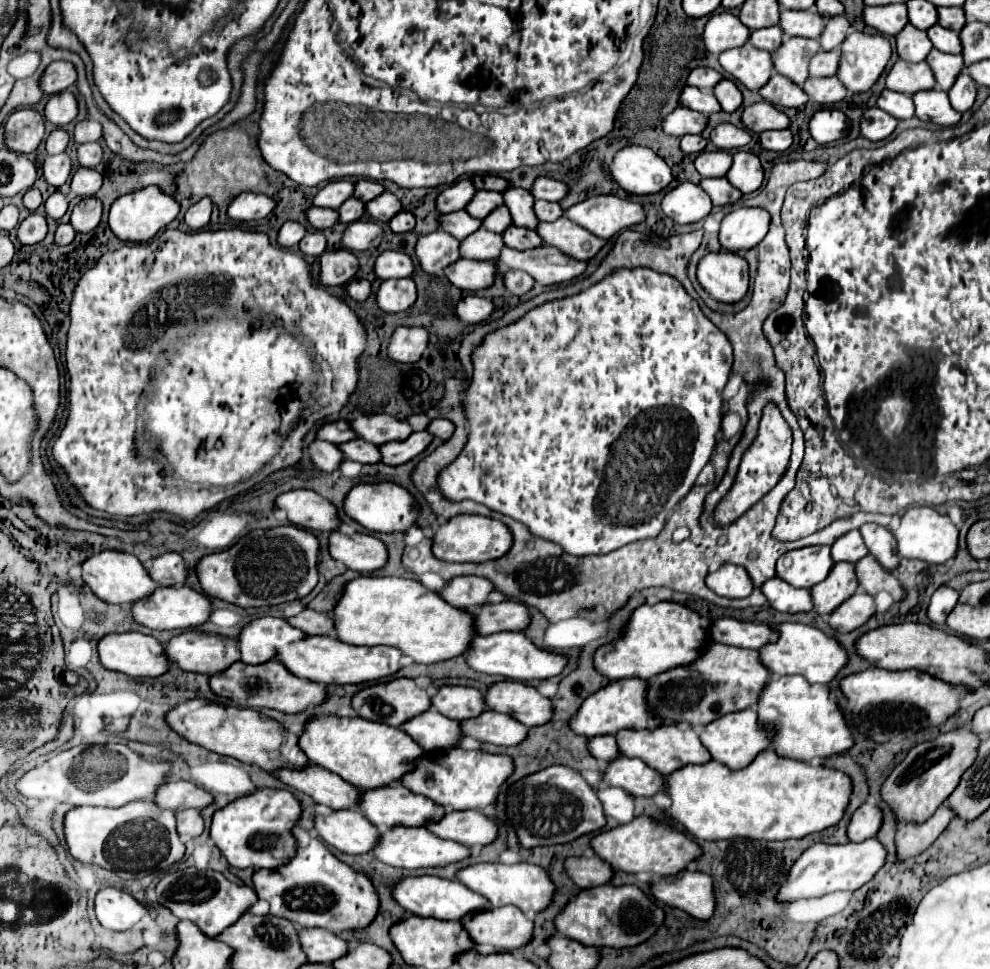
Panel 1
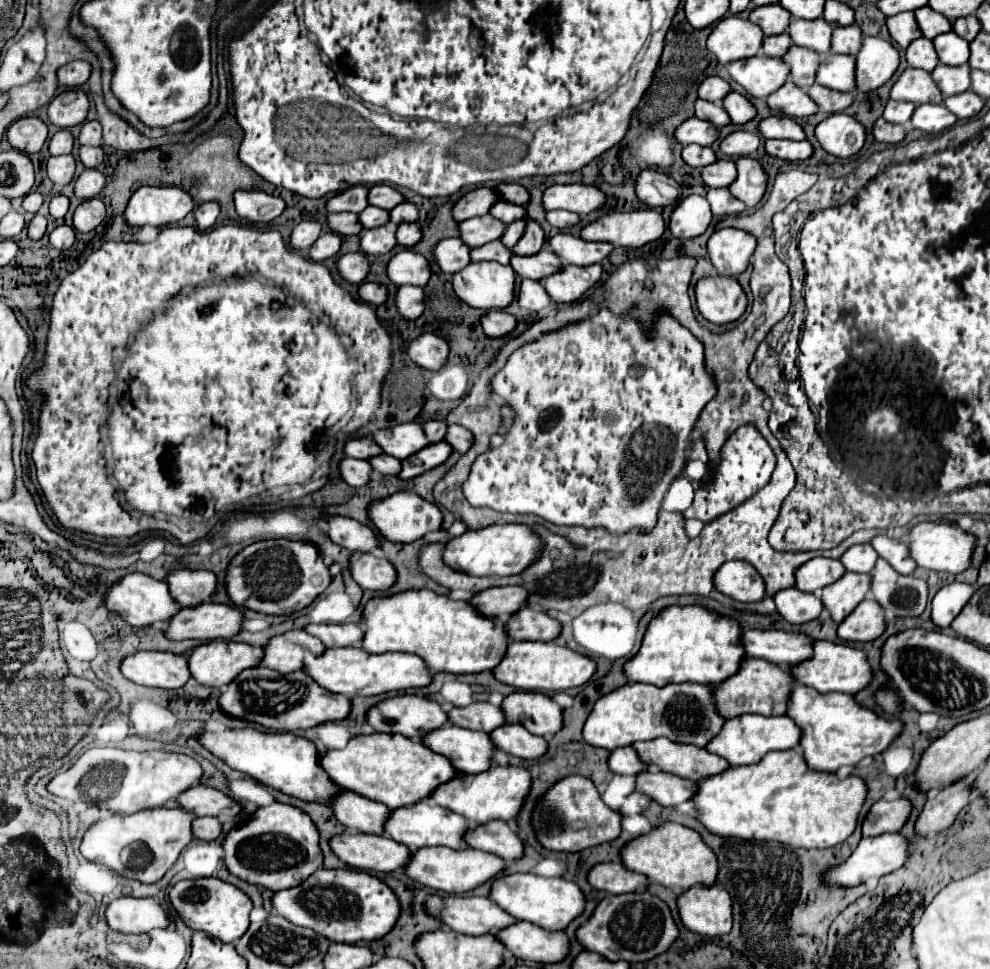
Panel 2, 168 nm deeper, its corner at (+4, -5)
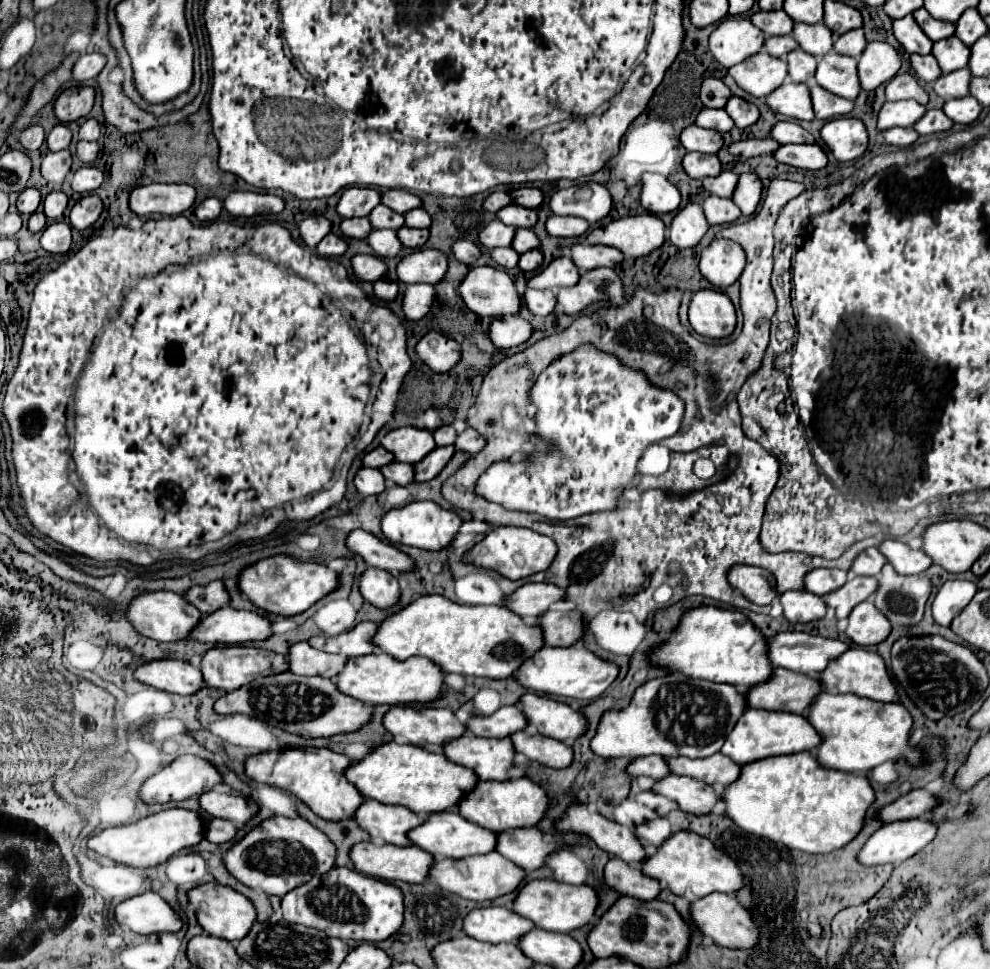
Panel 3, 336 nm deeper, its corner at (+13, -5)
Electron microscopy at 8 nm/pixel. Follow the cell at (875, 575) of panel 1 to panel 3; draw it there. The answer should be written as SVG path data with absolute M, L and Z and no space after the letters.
M887 563L879 573L879 587L873 593L875 607L893 625L915 625L923 617L925 603L931 595L931 581L925 575L903 577Z

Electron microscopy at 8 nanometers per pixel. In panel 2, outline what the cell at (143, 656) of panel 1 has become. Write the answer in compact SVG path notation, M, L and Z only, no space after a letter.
M140 651L126 657L122 661L122 673L138 685L162 689L180 689L192 677L184 655L162 651Z

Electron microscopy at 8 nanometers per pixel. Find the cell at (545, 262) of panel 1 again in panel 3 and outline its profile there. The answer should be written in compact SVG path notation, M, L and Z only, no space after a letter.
M597 267L597 269L591 269L587 273L583 273L579 277L579 283L573 285L573 287L561 287L557 291L557 307L567 313L567 315L579 315L585 307L589 307L591 303L595 301L605 301L605 303L623 303L625 299L625 291L621 287L621 281L619 277L615 275L613 269L609 267Z

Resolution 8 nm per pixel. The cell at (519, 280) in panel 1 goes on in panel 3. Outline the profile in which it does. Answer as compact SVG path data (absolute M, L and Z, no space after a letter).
M529 287L523 293L523 301L525 301L527 309L537 317L547 317L557 305L553 291L537 291L537 289L529 289Z

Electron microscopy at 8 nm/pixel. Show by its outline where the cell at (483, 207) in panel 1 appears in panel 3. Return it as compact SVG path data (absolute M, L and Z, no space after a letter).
M507 205L499 209L495 215L501 223L513 225L513 227L531 227L537 221L537 215L533 209L525 209L519 205Z

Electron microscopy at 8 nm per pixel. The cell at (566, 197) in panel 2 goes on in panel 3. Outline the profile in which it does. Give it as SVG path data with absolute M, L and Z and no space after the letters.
M581 183L569 189L559 189L549 199L551 213L573 215L589 223L603 219L611 209L611 195L605 185Z

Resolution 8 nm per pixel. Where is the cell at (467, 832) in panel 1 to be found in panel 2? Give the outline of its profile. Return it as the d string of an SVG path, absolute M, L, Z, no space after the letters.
M490 821L486 825L478 825L476 831L468 833L468 847L494 853L502 857L506 863L518 861L524 855L524 843L518 837L516 829L504 821Z

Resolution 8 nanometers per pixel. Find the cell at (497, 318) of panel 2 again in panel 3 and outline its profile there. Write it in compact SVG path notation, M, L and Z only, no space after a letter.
M517 315L497 317L489 323L489 329L487 329L487 335L489 335L491 343L495 347L501 347L501 349L525 343L531 337L531 333L533 333L531 323L517 317Z

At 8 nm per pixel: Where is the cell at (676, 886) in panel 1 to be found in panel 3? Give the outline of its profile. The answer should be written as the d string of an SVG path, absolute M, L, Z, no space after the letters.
M711 893L703 899L697 899L691 903L689 907L691 913L691 921L695 925L695 929L705 935L711 937L717 945L721 947L731 947L731 949L743 949L743 947L753 947L757 945L757 925L751 919L751 913L747 909L743 909L737 899L733 895L725 895L725 893Z

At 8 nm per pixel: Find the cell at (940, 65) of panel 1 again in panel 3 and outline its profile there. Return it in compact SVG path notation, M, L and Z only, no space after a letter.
M967 67L957 69L949 75L941 75L933 89L939 97L943 99L953 99L953 97L965 97L969 93L969 81L971 81L971 73Z

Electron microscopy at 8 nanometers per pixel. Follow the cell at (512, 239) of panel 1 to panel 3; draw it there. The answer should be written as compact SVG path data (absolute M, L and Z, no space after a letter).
M555 257L543 271L533 275L527 281L527 287L531 289L555 289L555 287L567 287L575 285L579 279L577 267L571 263L569 257Z

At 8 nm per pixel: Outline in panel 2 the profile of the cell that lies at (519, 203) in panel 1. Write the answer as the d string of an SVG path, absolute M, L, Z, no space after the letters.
M528 217L524 219L526 221L526 233L524 237L516 243L516 247L512 249L516 255L536 255L536 251L542 249L542 243L544 243L544 231L538 223L530 221Z

